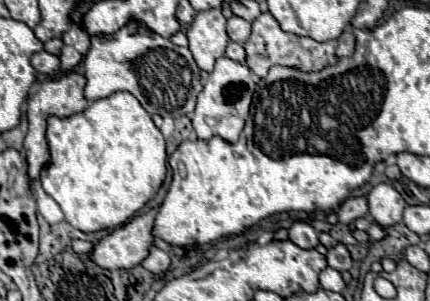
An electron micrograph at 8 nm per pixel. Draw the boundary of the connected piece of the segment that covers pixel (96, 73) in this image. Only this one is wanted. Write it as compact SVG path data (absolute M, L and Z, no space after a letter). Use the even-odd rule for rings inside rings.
M133 21L117 35L91 37L91 47L83 57L83 75L87 79L83 95L87 101L95 101L115 91L127 91L147 113L177 119L195 109L197 95L201 93L199 73L187 47L177 47L149 27ZM131 27L137 29L137 33L131 33Z

